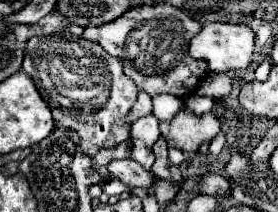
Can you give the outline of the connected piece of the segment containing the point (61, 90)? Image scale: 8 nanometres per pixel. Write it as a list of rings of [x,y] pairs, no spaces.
[[[61,31],[31,37],[23,65],[41,97],[49,103],[55,123],[77,131],[81,135],[81,149],[87,155],[93,157],[97,151],[111,149],[129,139],[129,129],[123,125],[123,119],[137,99],[137,87],[125,77],[119,57],[111,57],[93,41]]]

